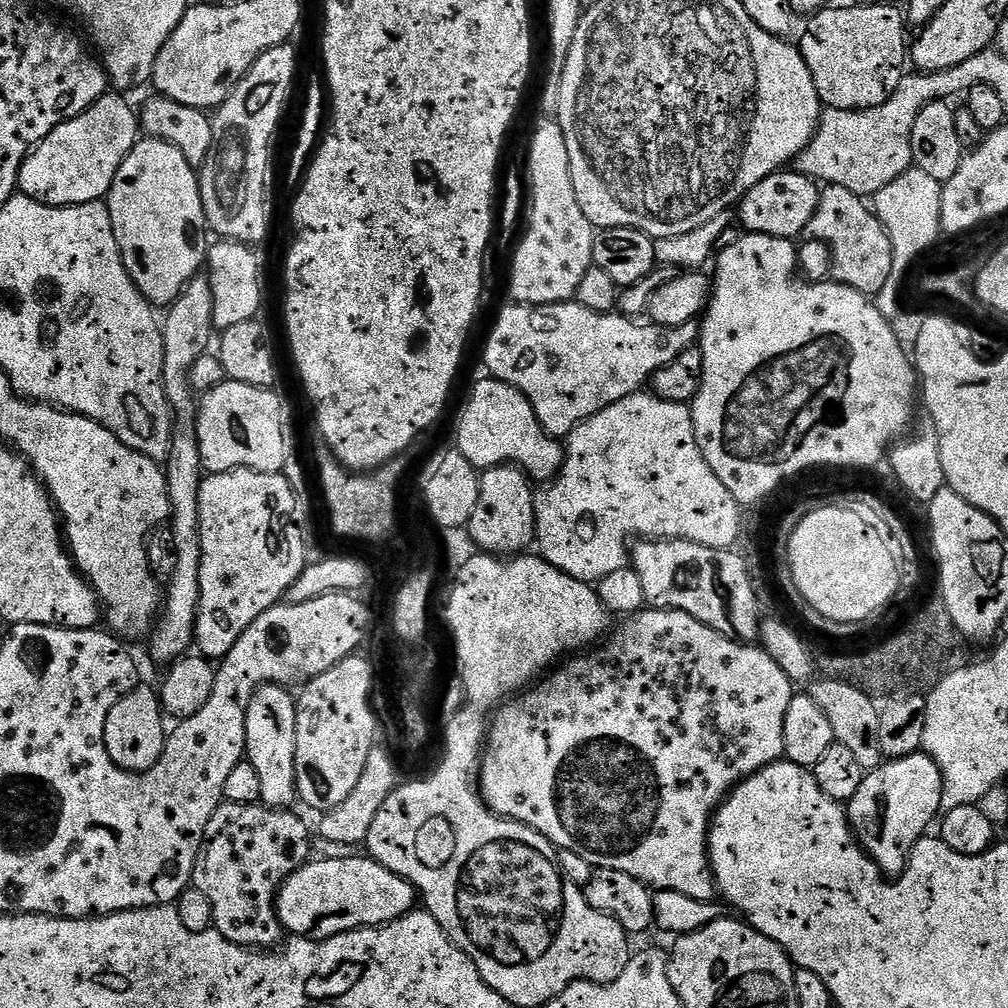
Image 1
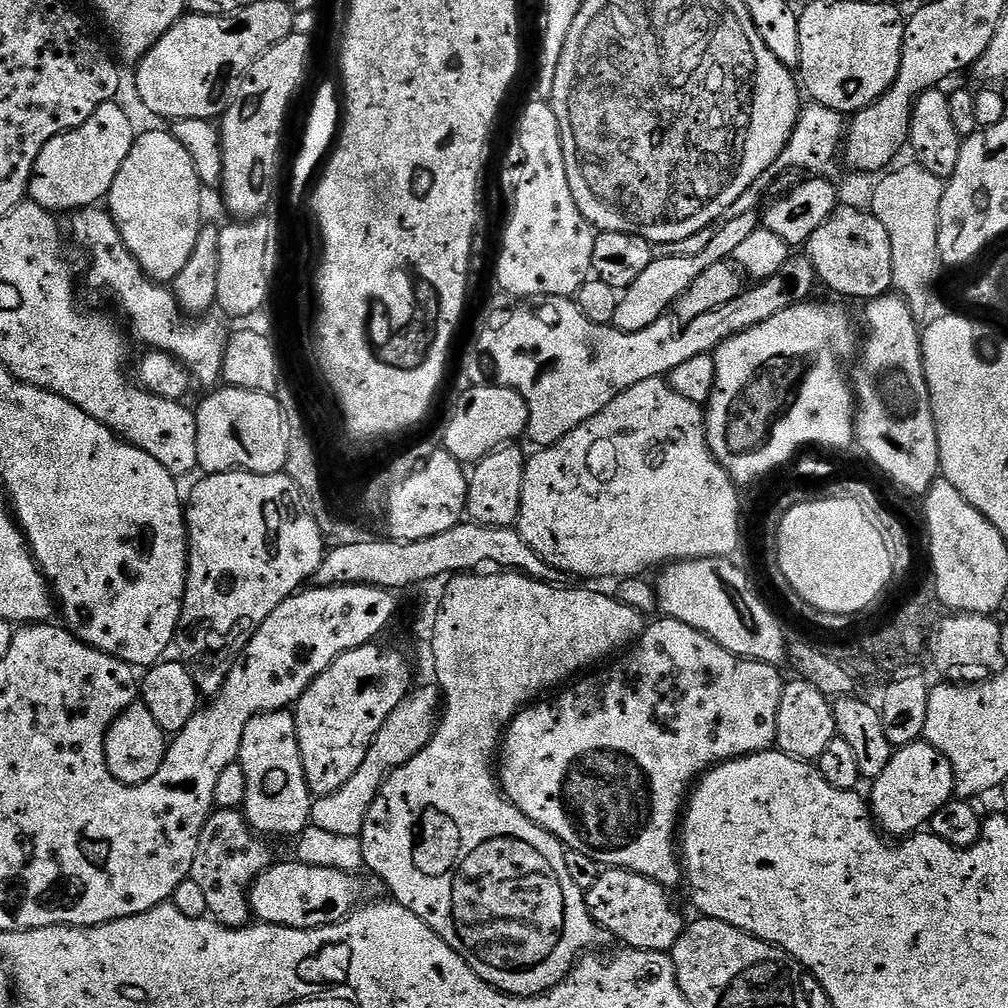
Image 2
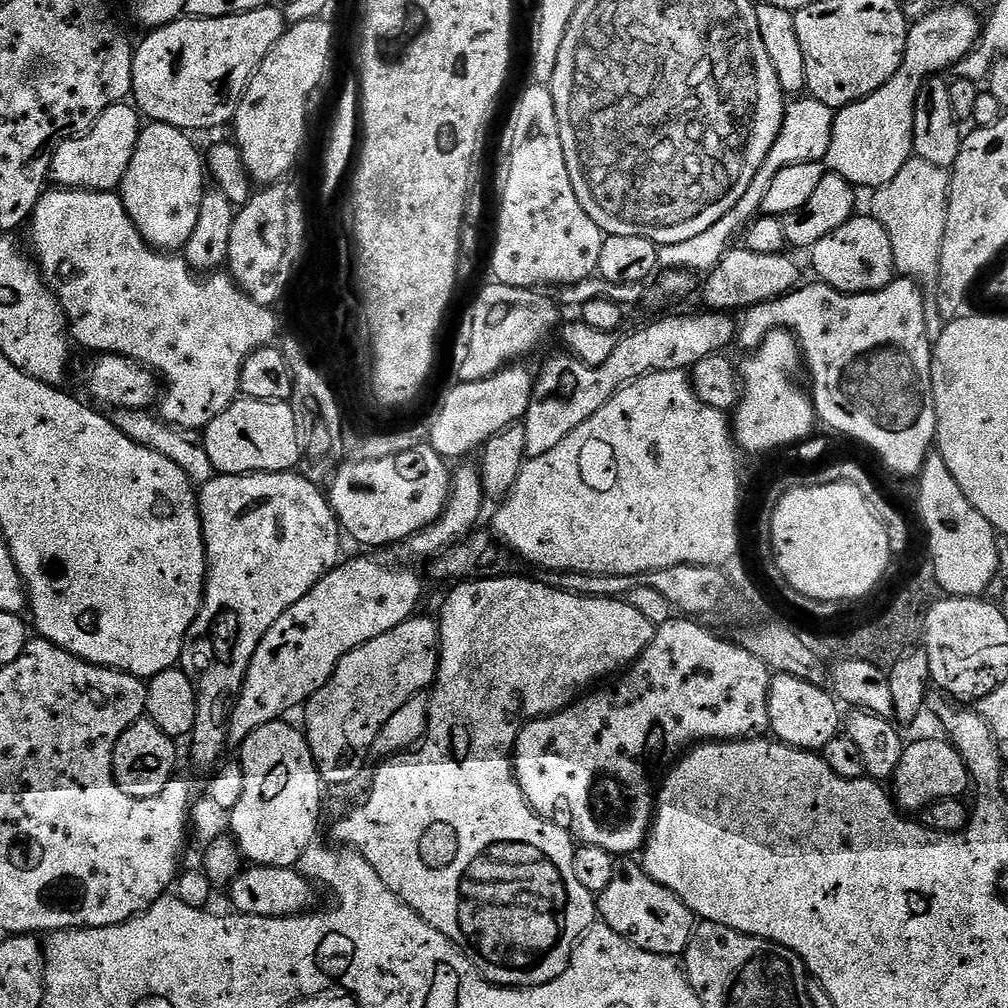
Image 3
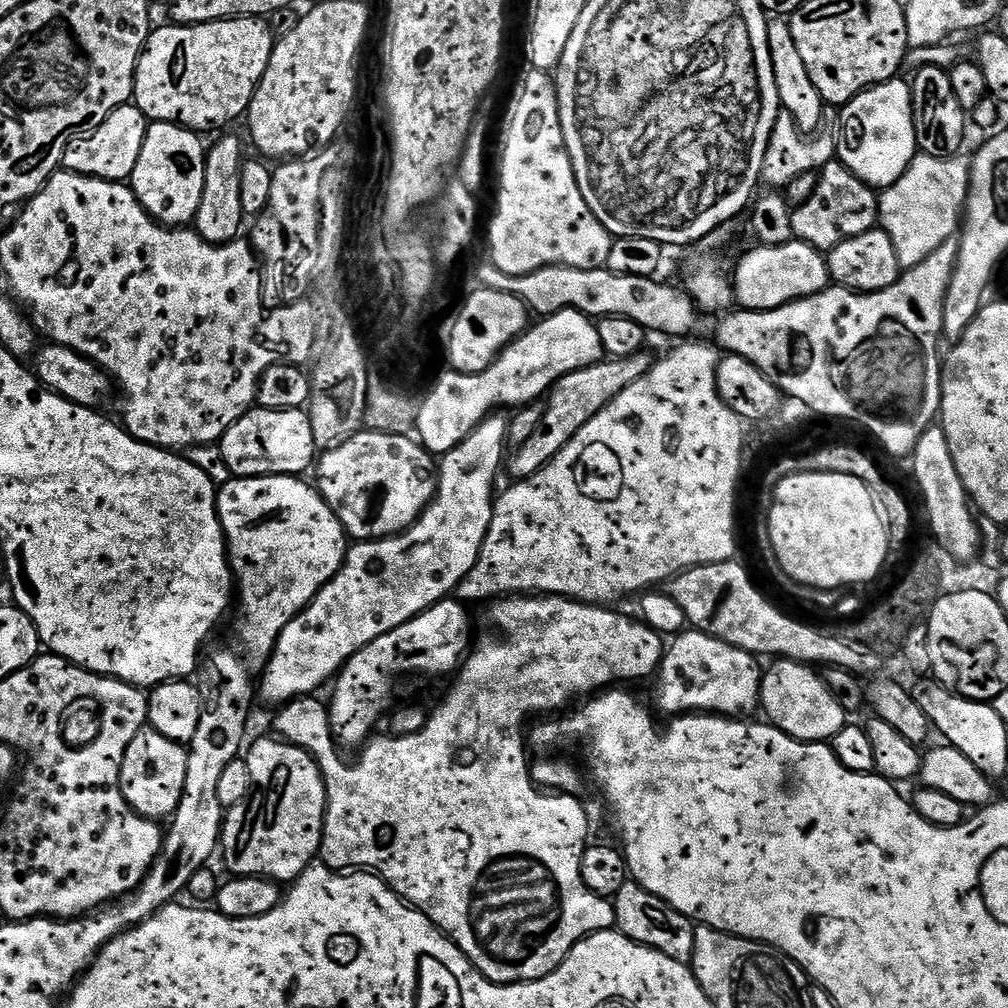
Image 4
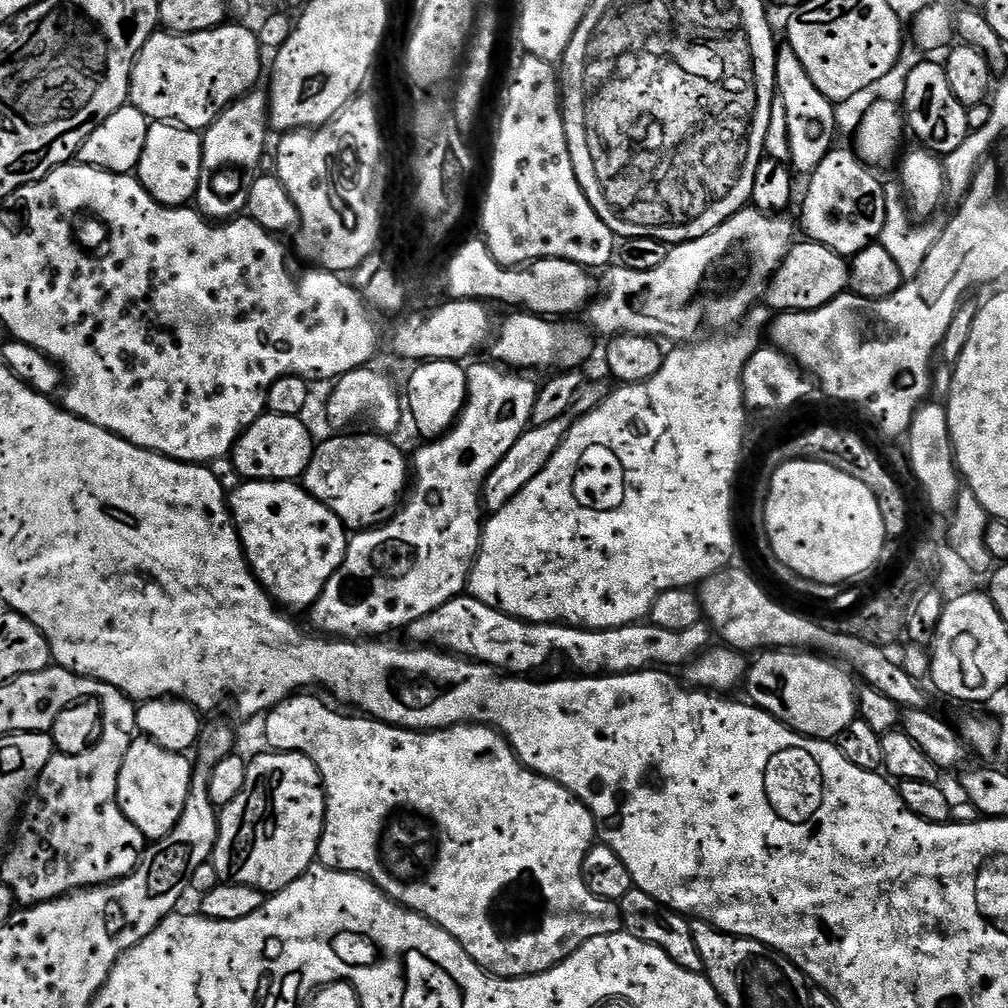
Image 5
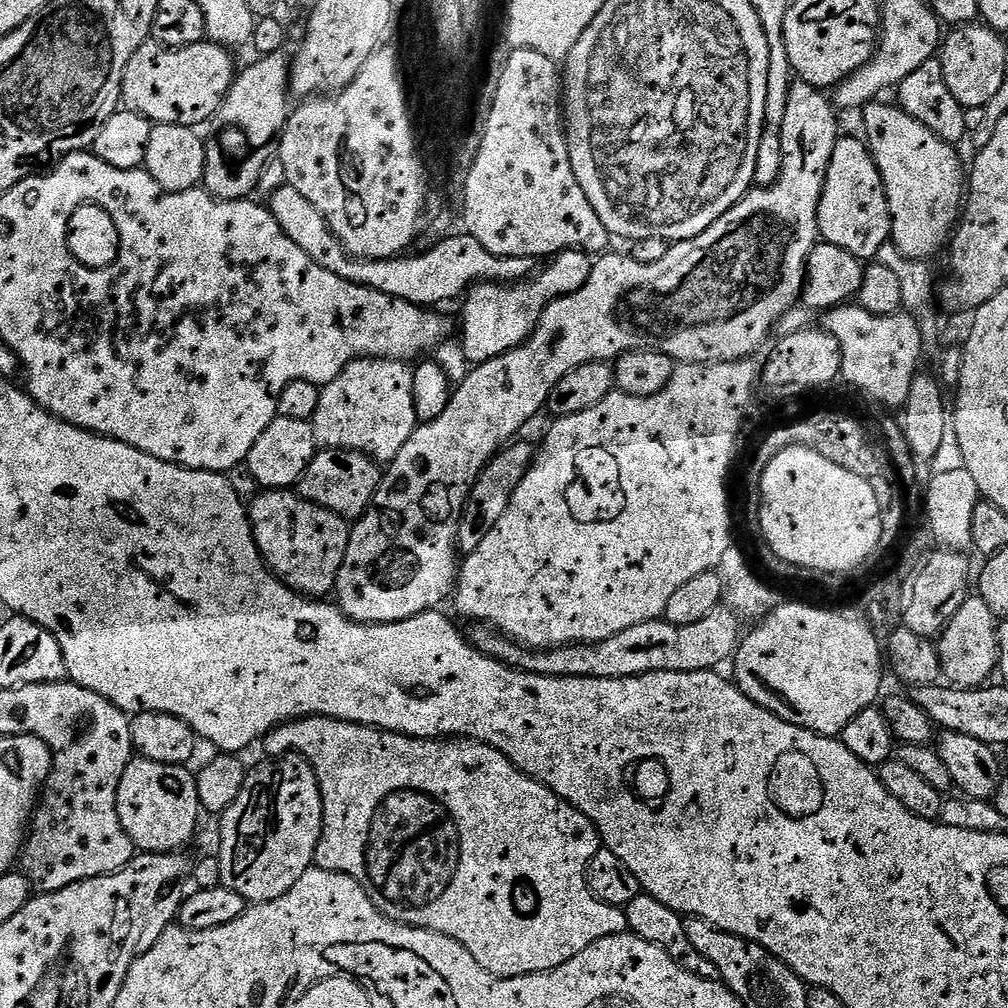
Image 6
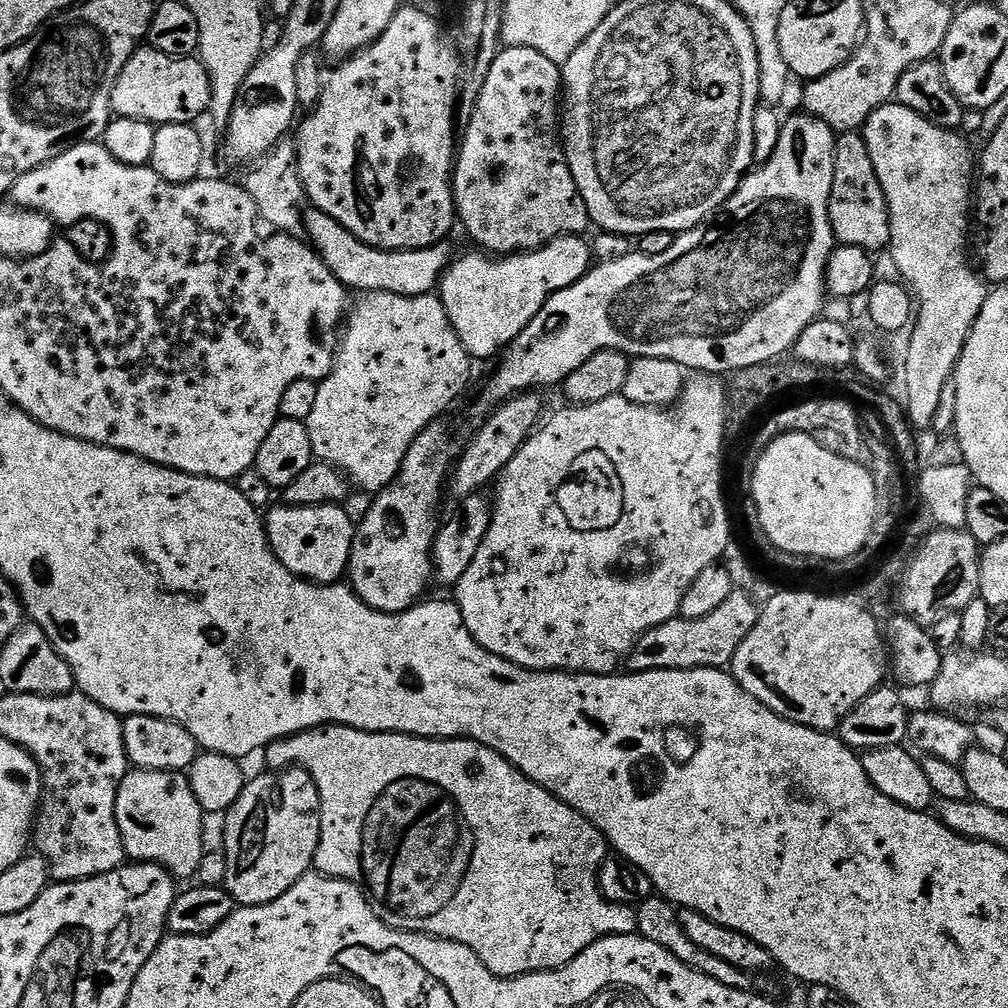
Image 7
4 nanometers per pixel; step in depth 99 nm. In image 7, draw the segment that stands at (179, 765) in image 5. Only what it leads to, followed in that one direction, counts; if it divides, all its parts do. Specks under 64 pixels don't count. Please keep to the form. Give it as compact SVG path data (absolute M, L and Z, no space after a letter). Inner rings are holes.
M137 768L120 780L116 799L116 821L122 834L124 855L129 861L160 864L173 877L195 877L202 862L206 814L190 790L184 772L163 772Z

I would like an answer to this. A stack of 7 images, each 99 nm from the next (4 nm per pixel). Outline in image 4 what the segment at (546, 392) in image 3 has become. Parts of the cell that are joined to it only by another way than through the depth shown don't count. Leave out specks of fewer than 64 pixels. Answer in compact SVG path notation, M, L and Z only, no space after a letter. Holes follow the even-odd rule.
M643 351L621 360L608 358L562 377L547 393L544 417L538 430L534 430L534 434L530 434L530 438L526 438L526 442L515 449L516 457L507 461L506 472L508 468L509 474L513 476L511 479L516 482L527 480L539 468L549 464L564 449L566 442L570 442L570 438L574 438L574 434L578 434L578 430L590 422L590 418L598 415L615 396L622 394L626 386L646 375L654 363L653 357L648 355L647 351Z

